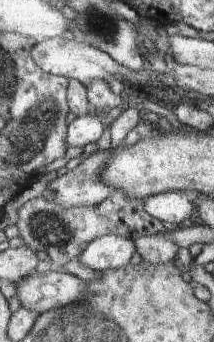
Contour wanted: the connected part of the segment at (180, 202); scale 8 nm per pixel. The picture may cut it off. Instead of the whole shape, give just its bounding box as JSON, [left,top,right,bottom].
[144,191,196,227]

